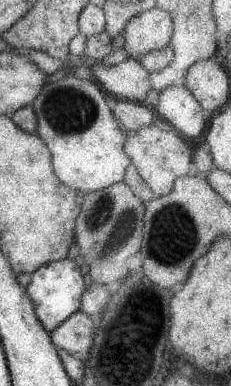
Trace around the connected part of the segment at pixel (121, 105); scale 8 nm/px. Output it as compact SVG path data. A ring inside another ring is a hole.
M118 99L115 102L112 115L119 123L124 134L155 122L153 110L148 106L125 99Z

